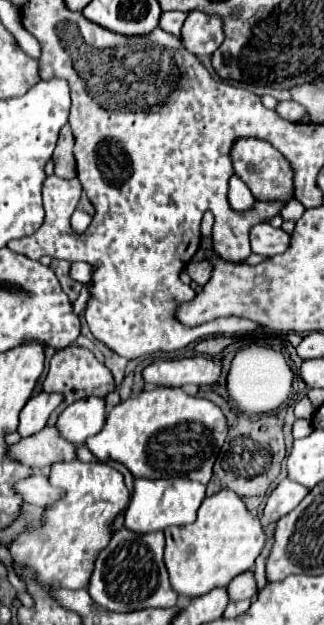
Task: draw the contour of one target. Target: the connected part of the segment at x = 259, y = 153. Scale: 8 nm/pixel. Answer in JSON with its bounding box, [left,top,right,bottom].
[231,138,295,200]

